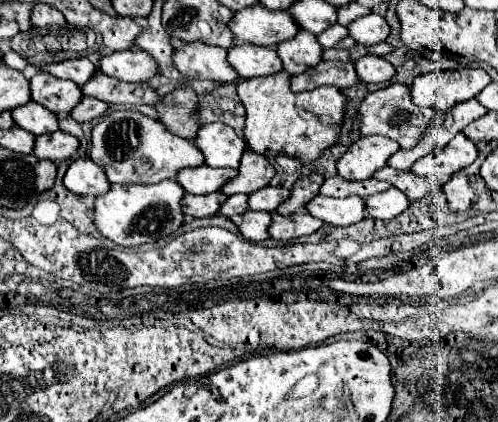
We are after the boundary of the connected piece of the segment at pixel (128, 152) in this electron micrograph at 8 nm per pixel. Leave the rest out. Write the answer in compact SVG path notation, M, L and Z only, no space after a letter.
M115 111L105 115L103 121L99 121L93 131L91 131L91 147L89 147L89 157L103 167L103 171L107 173L107 179L111 183L119 183L119 185L135 185L135 183L159 183L163 179L175 179L179 169L185 167L199 167L203 165L203 153L199 153L199 149L195 149L193 141L183 139L175 133L171 133L159 119L151 119L143 113L137 111Z

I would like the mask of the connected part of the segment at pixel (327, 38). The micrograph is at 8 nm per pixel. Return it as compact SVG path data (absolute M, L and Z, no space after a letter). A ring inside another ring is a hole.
M331 25L331 29L327 29L327 31L323 31L321 35L317 35L319 43L321 43L325 49L335 47L335 45L341 43L345 37L349 37L349 33L347 33L347 27L343 27L343 25Z

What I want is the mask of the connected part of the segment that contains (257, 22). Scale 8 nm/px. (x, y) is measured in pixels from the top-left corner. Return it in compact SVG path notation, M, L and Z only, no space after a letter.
M263 5L237 11L229 27L239 41L263 47L277 47L299 33L299 25L287 11L269 11Z

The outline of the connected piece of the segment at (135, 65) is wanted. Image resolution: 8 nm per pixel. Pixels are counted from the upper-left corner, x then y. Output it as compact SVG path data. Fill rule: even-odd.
M125 49L103 55L99 61L99 69L109 77L117 77L119 81L127 83L145 83L151 77L159 75L157 61L141 49Z

